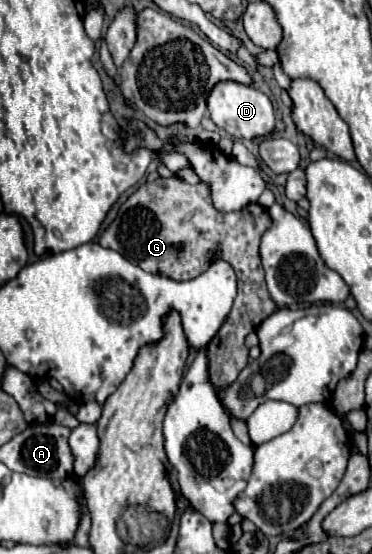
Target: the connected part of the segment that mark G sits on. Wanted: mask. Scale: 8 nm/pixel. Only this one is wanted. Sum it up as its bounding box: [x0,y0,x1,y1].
[99,176,279,398]

